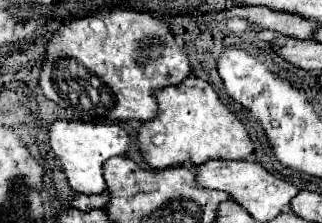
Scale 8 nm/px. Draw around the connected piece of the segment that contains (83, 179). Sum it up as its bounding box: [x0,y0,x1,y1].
[48,119,130,193]

